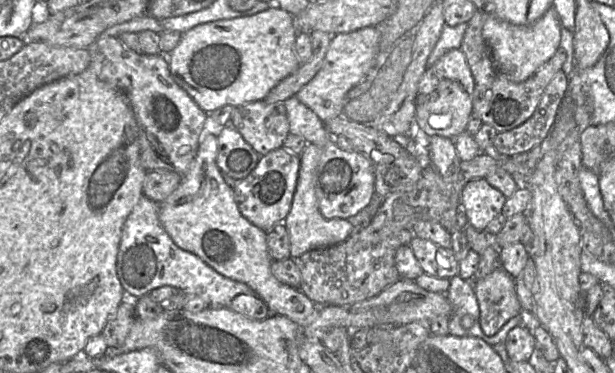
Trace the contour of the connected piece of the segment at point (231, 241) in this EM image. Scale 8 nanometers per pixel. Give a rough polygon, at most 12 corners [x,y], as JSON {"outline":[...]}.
{"outline":[[202,137],[159,204],[172,241],[300,326],[317,305],[271,272]]}

